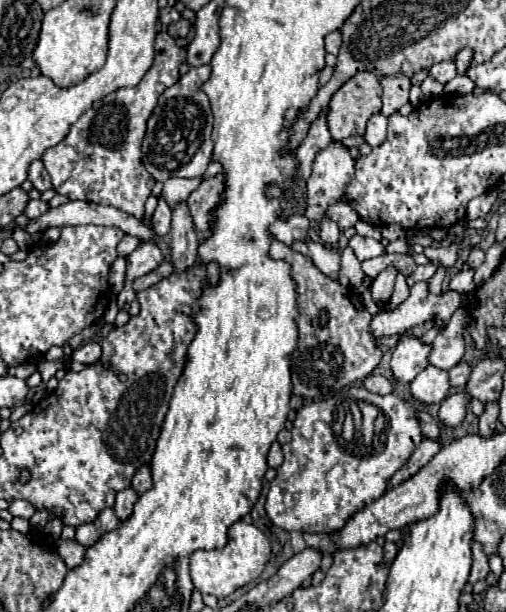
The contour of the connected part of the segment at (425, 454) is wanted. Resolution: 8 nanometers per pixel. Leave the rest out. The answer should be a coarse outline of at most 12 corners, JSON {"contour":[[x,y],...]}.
{"contour":[[424,439],[408,463],[390,479],[388,491],[416,475],[440,443]]}

